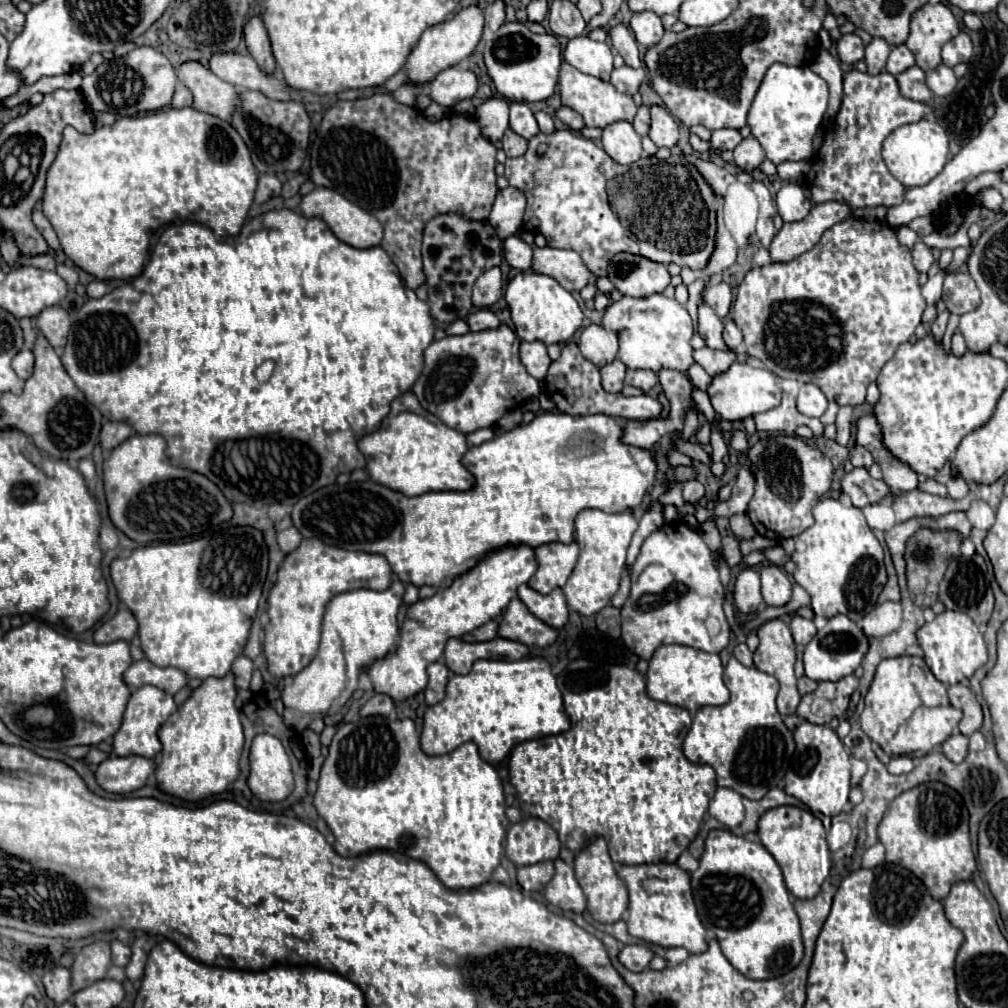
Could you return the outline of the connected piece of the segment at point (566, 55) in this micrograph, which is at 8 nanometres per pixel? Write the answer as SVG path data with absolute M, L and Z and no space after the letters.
M589 36L571 38L563 50L563 60L583 74L609 80L613 70L613 54L605 42L595 42Z

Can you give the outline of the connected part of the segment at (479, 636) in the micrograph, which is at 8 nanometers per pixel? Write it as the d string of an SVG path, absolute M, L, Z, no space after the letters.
M489 620L487 624L483 624L477 630L473 630L471 634L473 634L473 638L477 642L485 642L485 640L493 640L497 636L497 628L499 628L499 624L495 620Z

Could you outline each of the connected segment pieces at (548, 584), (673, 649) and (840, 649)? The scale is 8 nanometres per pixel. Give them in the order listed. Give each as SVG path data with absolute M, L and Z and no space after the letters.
M575 540L569 544L551 542L535 548L535 556L539 570L529 580L529 586L541 594L549 594L553 588L565 586L567 578L575 568L579 546Z
M661 646L649 660L645 682L647 694L653 700L687 708L691 714L695 714L701 706L721 706L729 700L729 690L723 684L723 666L719 656L695 650L691 646Z
M839 614L829 618L815 634L815 638L805 646L805 674L817 682L829 680L829 682L837 682L843 676L849 676L857 670L857 666L861 664L863 656L869 650L869 640L865 636L865 632L847 616Z

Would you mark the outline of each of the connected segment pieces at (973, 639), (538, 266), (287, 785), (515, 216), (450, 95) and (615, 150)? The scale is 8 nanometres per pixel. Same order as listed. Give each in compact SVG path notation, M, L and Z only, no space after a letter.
M945 610L937 614L933 622L927 622L923 624L923 628L919 628L917 640L925 652L927 666L931 668L935 678L943 684L957 684L969 680L975 674L975 670L979 670L987 662L987 648L983 642L983 634L965 612Z
M551 246L533 250L533 272L555 278L569 292L581 290L591 282L591 272L583 264L581 256L573 250L557 250Z
M257 734L249 752L247 786L263 802L281 802L293 790L293 772L285 748L271 734Z
M507 186L497 192L493 202L493 210L489 216L489 224L495 228L501 240L513 236L523 222L525 212L525 194L519 188Z
M447 68L429 82L429 90L433 102L451 108L459 100L467 100L477 92L477 78L471 70Z
M619 120L603 128L603 150L619 164L633 164L641 158L641 136L633 130L631 122Z

